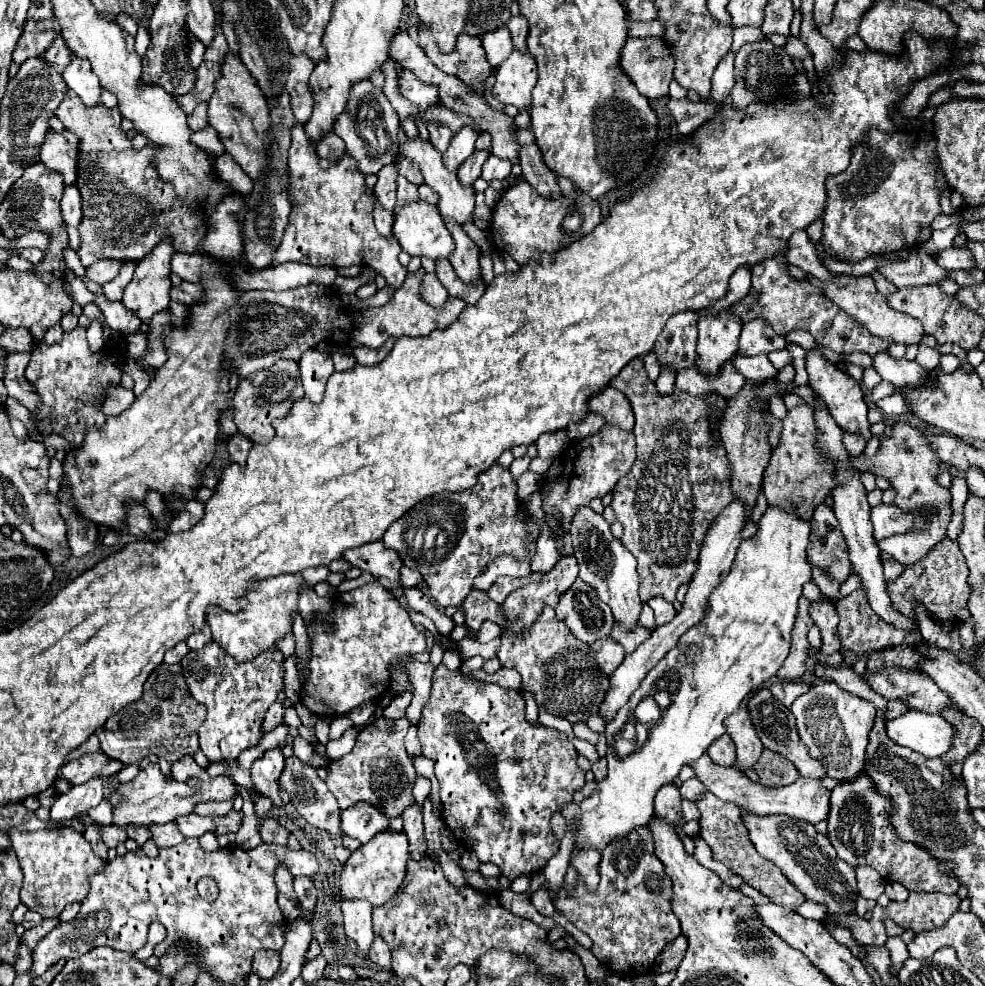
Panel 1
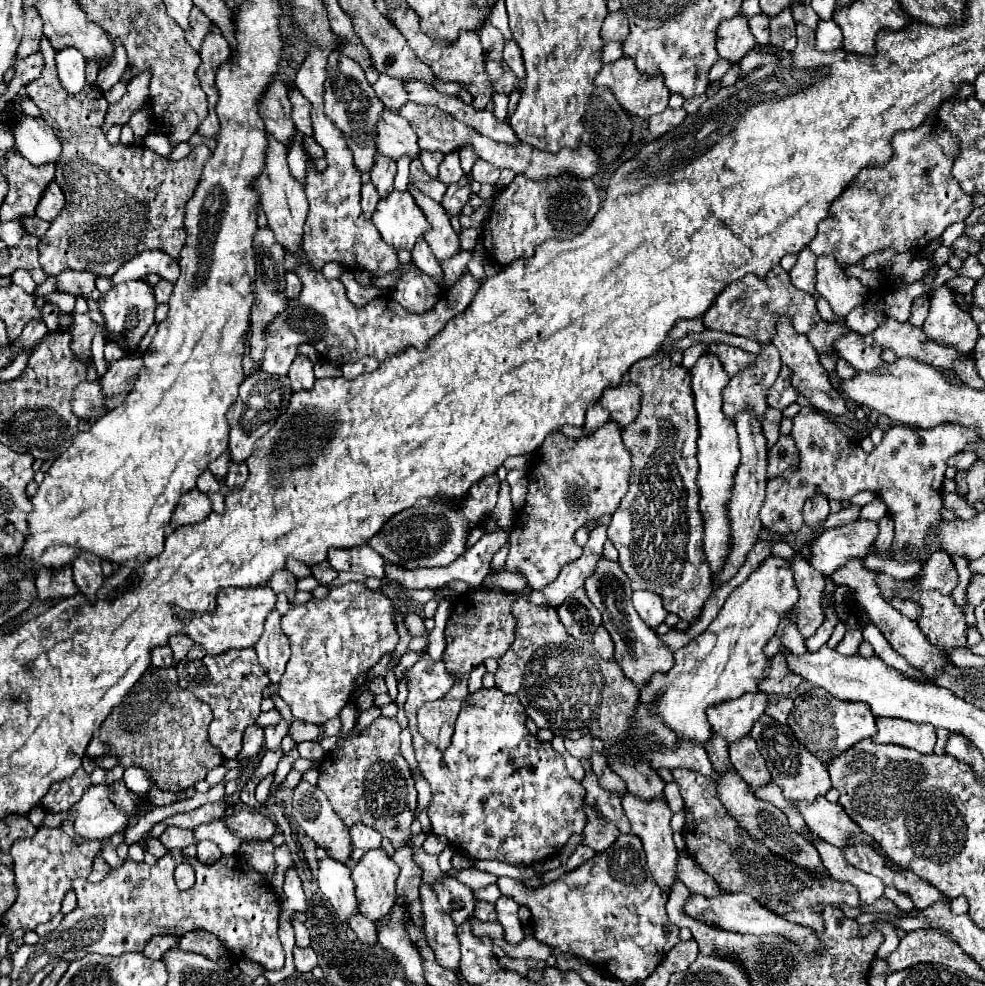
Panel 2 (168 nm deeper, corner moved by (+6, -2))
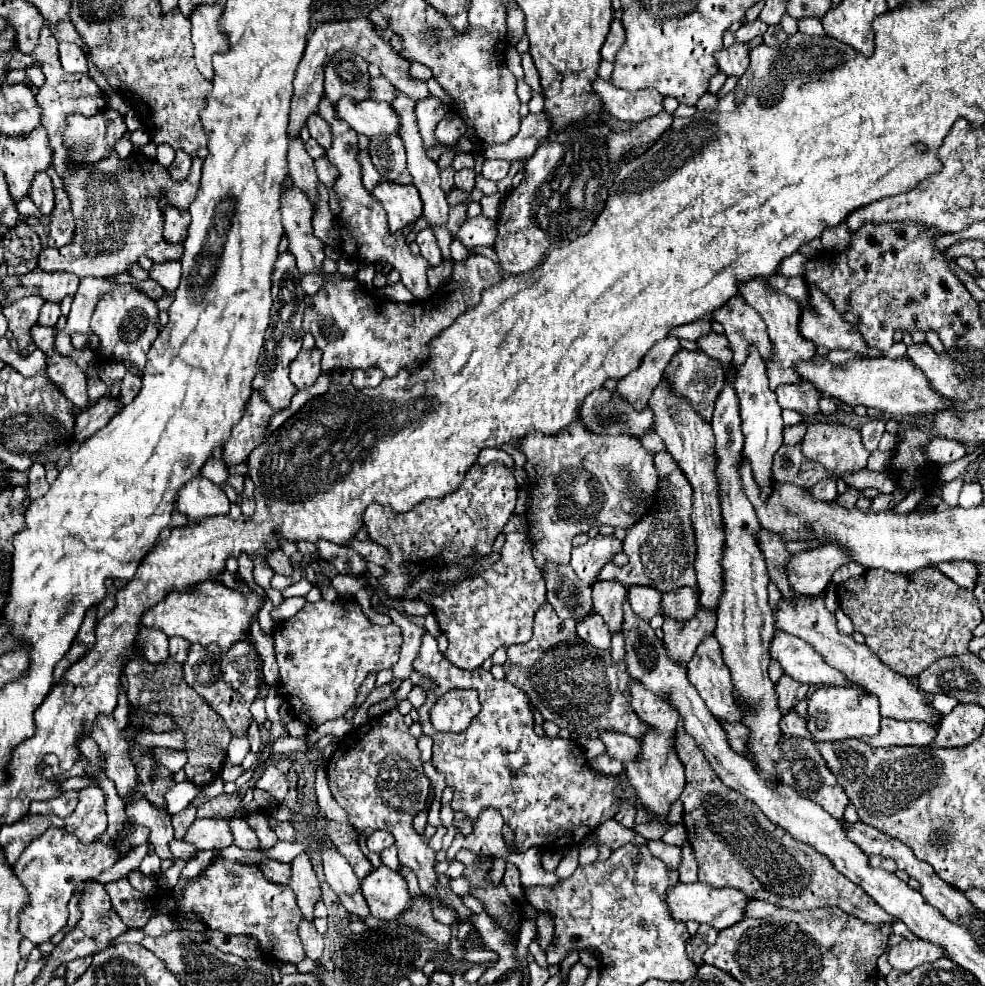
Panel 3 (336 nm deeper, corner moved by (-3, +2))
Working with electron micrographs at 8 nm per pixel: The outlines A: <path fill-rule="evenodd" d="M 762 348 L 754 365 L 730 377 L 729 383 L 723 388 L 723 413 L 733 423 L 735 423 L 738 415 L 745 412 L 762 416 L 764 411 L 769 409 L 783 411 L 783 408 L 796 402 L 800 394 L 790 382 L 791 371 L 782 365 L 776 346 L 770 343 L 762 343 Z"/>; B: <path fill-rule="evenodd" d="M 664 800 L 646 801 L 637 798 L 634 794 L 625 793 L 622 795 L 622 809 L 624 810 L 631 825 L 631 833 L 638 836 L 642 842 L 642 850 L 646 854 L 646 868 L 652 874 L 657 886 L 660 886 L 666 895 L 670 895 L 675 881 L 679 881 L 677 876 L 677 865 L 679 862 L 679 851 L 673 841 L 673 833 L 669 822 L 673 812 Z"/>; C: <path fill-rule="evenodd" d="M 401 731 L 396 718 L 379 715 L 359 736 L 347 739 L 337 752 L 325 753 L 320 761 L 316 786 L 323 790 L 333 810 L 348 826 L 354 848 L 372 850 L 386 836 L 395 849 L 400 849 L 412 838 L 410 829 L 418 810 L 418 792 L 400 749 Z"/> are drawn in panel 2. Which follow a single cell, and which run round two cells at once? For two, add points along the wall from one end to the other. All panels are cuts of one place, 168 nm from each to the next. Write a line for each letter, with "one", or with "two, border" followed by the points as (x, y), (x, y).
A: two, border (782, 365), (768, 388), (766, 403), (770, 408)
B: one
C: two, border (348, 827), (356, 822), (360, 822), (376, 829), (382, 836)

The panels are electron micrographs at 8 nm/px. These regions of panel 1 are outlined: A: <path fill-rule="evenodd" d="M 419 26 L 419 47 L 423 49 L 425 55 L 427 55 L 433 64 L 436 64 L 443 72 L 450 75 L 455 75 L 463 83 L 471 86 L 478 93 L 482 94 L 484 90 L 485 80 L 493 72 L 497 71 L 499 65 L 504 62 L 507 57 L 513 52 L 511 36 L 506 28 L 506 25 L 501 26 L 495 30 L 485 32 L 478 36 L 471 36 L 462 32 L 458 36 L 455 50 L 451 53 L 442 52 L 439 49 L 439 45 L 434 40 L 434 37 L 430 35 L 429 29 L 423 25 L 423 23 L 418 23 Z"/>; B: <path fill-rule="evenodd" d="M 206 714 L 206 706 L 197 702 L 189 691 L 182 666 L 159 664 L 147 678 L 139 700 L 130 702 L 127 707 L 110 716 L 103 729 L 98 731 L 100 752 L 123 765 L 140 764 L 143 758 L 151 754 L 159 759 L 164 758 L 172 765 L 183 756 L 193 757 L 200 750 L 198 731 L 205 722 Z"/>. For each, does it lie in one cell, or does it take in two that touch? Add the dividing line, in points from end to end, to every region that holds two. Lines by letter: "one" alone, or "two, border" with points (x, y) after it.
A: two, border (480, 37), (487, 63), (493, 71)
B: one

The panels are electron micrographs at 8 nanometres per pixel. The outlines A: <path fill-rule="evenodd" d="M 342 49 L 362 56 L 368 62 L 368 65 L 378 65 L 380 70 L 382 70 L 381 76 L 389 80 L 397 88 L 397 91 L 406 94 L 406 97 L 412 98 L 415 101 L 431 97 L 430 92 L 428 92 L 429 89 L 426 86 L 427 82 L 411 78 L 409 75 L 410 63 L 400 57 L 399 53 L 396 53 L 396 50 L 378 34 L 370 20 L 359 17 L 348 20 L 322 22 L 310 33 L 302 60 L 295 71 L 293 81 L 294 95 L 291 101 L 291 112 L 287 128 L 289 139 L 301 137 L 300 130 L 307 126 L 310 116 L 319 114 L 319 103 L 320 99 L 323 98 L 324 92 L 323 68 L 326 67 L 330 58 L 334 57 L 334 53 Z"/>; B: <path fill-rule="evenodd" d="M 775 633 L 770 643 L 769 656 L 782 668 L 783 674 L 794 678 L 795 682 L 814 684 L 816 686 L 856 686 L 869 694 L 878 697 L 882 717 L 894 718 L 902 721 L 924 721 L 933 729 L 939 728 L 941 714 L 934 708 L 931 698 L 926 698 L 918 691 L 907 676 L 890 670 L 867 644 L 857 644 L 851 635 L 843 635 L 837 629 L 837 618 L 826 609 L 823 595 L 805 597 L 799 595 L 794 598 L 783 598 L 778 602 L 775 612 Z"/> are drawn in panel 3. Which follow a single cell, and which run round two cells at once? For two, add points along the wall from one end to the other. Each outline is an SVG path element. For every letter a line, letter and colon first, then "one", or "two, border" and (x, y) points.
A: one
B: two, border (775, 631), (786, 631), (800, 637), (830, 665), (856, 685)

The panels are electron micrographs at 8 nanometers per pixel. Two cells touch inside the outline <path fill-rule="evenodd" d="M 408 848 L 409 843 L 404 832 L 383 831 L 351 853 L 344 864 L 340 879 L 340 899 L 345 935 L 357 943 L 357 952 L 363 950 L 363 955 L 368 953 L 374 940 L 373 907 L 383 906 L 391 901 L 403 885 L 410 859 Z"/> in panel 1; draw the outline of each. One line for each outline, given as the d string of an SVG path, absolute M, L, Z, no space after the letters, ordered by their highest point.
M383 831L351 853L340 879L340 899L366 900L372 907L383 906L399 893L406 875L409 843L404 832Z
M342 900L344 930L348 939L357 943L357 952L366 955L374 940L371 903L366 900Z

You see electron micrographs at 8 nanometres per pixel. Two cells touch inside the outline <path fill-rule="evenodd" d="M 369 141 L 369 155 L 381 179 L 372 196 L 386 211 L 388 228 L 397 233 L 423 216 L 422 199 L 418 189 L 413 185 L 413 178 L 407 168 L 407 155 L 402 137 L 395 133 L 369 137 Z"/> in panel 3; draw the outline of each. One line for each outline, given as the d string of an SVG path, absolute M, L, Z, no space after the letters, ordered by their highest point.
M398 133L369 137L369 155L381 181L395 184L413 184L407 168L407 155L402 137Z
M388 181L379 182L372 196L387 214L387 225L397 233L423 216L422 199L413 184L400 185Z

